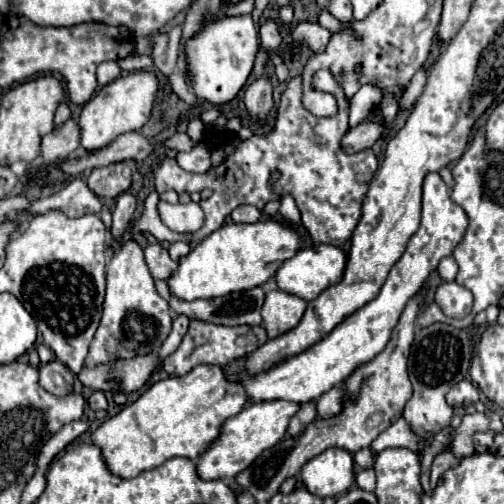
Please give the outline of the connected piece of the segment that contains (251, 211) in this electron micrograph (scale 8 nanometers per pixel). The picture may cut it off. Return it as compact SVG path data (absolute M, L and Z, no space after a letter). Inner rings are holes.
M238 206L238 208L232 210L230 218L234 222L238 222L238 224L242 224L242 222L254 224L254 222L258 222L262 218L262 212L258 208L254 208L254 206Z

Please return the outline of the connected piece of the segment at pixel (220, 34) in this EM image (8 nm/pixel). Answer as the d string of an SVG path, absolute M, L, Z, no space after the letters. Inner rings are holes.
M250 14L244 16L222 16L218 26L204 26L196 36L184 42L186 56L186 80L192 92L206 102L222 104L230 102L240 88L246 84L254 58L258 52L258 26Z

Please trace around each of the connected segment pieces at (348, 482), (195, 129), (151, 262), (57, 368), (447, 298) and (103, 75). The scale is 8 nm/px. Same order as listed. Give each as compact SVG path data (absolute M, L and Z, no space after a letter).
M328 448L304 464L300 478L308 492L312 492L314 496L340 496L352 486L352 466L354 460L350 452L342 448Z
M193 117L189 121L187 126L187 134L196 143L199 143L203 140L204 124L200 118Z
M158 242L144 246L144 258L154 280L166 280L176 270L176 262L168 256L168 250L162 248Z
M52 360L40 366L40 386L54 396L66 396L74 390L74 374L58 360Z
M444 282L436 288L436 304L450 318L464 318L472 312L472 294L456 282Z
M104 62L104 64L100 64L100 68L98 68L98 84L100 86L104 86L104 84L110 84L112 80L116 80L118 76L122 74L122 70L120 70L120 66L118 66L118 62Z

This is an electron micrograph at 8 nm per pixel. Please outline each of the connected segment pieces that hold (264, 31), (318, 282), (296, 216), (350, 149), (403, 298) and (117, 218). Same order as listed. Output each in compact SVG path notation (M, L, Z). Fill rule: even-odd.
M268 20L262 28L260 28L260 42L264 46L264 50L268 54L276 52L278 50L278 44L280 44L280 30L278 30L278 24Z
M322 244L322 246L312 246L312 248L304 248L300 252L296 252L296 256L288 258L276 272L274 280L276 280L276 286L282 290L282 292L288 292L288 294L294 294L306 302L314 300L322 290L326 290L328 286L334 286L342 280L342 274L344 274L344 266L346 266L346 254L336 248L336 246L328 246L328 244Z
M284 196L284 198L280 200L280 214L282 214L282 218L284 218L288 224L292 224L292 226L300 226L300 224L302 224L302 220L300 220L300 210L296 208L296 202L294 202L292 196Z
M382 120L362 122L362 124L358 124L356 128L352 128L352 130L344 136L342 148L344 148L348 154L366 150L366 148L370 148L382 134L384 134L384 122L382 122Z
M430 172L424 178L422 186L422 222L418 232L410 238L406 252L402 258L392 266L384 286L380 288L378 296L350 314L346 320L342 320L326 338L318 340L304 352L290 356L282 360L280 364L274 364L270 370L248 374L244 364L246 358L236 358L234 362L224 366L224 376L230 382L242 384L248 402L268 402L268 400L288 400L288 402L310 402L318 398L320 394L328 392L334 386L340 386L344 378L354 372L356 366L372 360L376 354L380 354L390 336L394 326L398 324L398 318L408 304L408 300L420 292L424 282L428 280L430 272L436 270L438 262L444 256L450 256L454 246L462 240L466 230L468 218L464 216L464 210L450 200L450 190L440 178L438 172Z
M128 192L120 194L116 198L116 208L114 208L114 224L112 224L112 230L110 234L120 242L128 230L128 224L132 220L132 214L136 210L136 198Z

